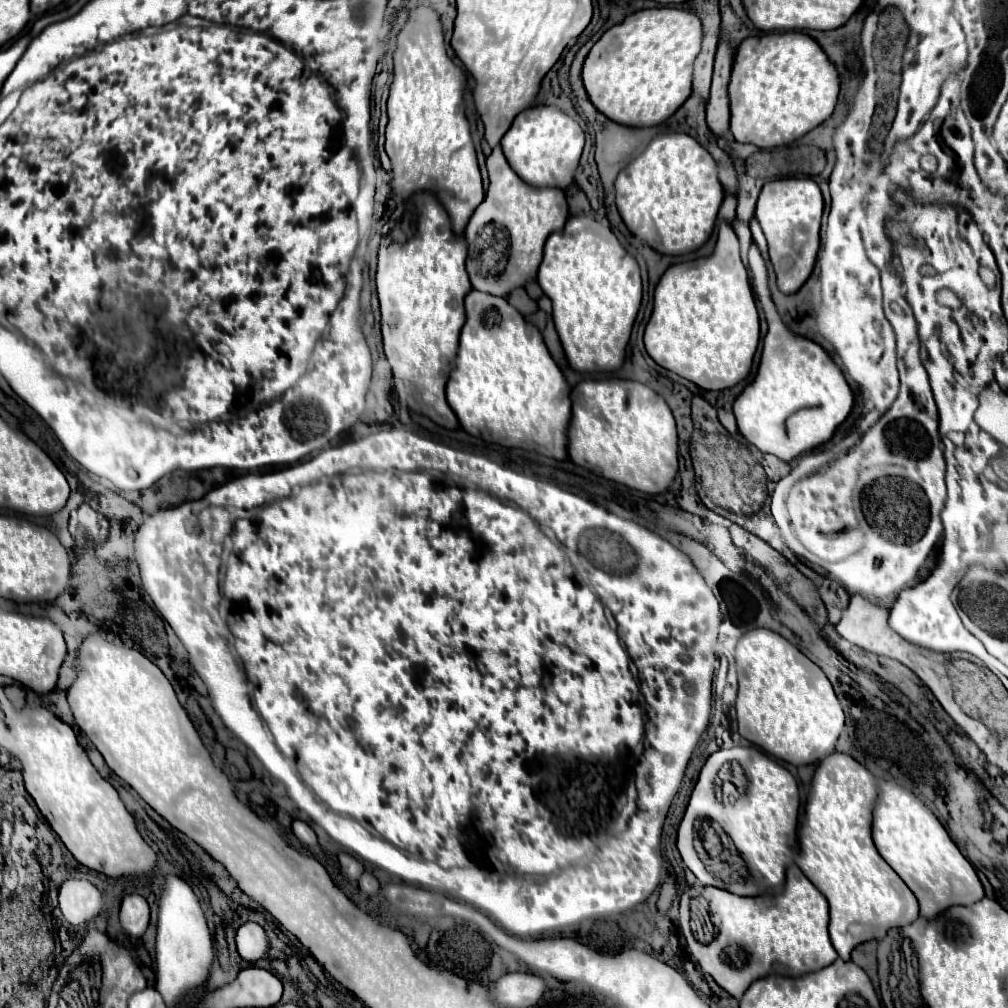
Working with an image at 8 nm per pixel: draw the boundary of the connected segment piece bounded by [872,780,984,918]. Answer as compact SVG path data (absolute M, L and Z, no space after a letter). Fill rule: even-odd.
M878 780L872 838L880 856L894 872L900 874L900 878L918 898L922 916L934 918L950 906L970 906L984 898L984 888L972 864L962 856L946 828L914 792L906 790L898 782Z

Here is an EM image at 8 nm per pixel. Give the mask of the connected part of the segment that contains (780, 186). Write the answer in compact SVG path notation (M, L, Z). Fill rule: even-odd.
M782 178L766 182L756 204L756 220L768 240L770 260L776 272L778 290L784 294L794 294L800 286L808 280L818 252L818 232L820 232L820 218L822 218L822 192L812 178ZM794 228L802 228L808 232L808 242L802 248L794 248L792 232Z

